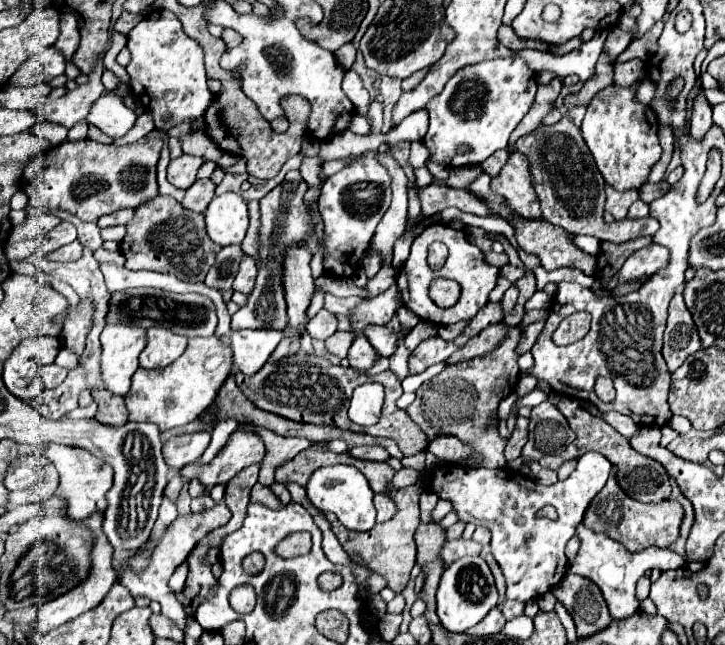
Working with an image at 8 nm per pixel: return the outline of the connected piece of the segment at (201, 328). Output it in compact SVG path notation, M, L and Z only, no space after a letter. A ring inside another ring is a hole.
M129 289L129 291L113 293L109 303L107 323L125 323L145 329L157 325L187 337L211 337L217 327L217 315L213 301L205 295L193 295L193 293L179 295L161 289Z

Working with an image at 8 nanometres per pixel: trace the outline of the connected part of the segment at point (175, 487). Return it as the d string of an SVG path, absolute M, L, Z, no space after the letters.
M177 472L174 478L172 478L172 480L170 480L169 483L167 484L164 490L164 494L171 501L176 502L182 487L183 487L183 478L181 477L180 473Z

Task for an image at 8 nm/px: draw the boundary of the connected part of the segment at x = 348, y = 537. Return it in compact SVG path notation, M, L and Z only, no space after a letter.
M411 485L411 487L405 487L401 491L395 491L391 497L393 501L397 503L397 513L393 519L385 521L385 523L375 523L373 529L365 531L365 533L359 533L359 531L349 531L345 529L341 523L333 521L331 523L331 529L335 533L335 537L339 539L341 547L347 551L347 553L359 553L361 559L365 561L365 565L383 575L387 579L387 587L393 589L395 593L401 593L409 581L409 575L411 575L411 569L415 565L415 531L417 531L417 525L419 525L419 495L421 495L421 487L419 485Z

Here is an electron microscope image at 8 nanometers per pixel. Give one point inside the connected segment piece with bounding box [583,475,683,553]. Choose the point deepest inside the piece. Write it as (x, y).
(637, 525)

